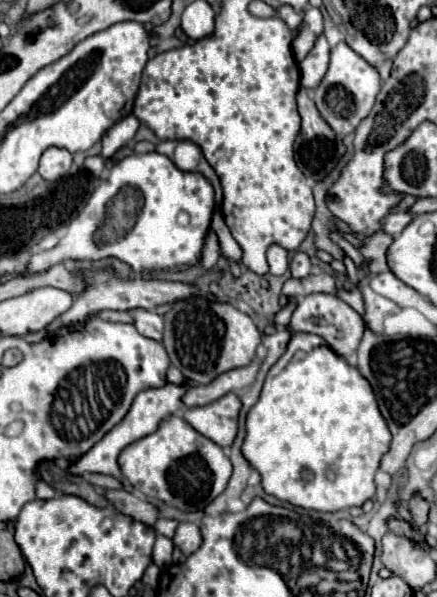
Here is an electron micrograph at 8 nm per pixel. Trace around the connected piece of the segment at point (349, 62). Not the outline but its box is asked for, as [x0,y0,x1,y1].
[313,41,381,135]

